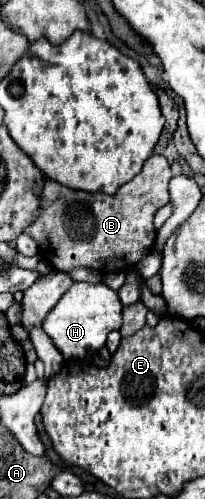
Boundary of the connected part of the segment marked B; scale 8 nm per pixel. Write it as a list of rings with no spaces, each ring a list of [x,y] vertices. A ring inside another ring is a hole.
[[[151,155],[141,173],[125,183],[115,195],[77,191],[77,205],[73,189],[49,179],[43,187],[41,215],[25,229],[25,233],[37,239],[41,259],[45,259],[55,271],[69,273],[77,267],[89,267],[109,273],[129,269],[153,251],[153,217],[169,203],[169,179],[171,167],[167,159],[163,155]]]

